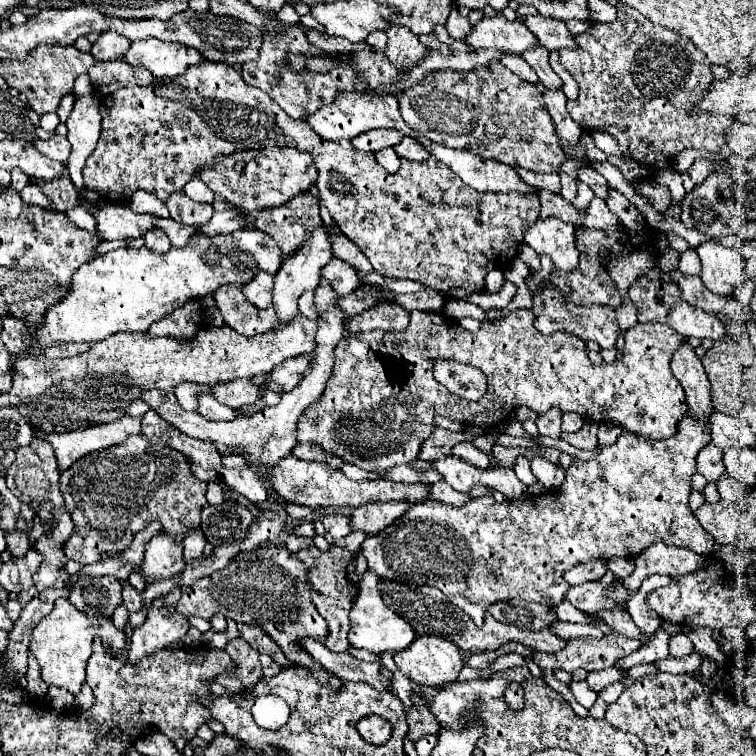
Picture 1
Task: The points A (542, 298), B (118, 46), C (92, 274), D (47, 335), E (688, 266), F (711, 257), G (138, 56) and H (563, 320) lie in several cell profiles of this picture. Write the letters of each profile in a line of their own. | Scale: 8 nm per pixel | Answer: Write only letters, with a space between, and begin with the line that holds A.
A H
B
C D
E
F
G

